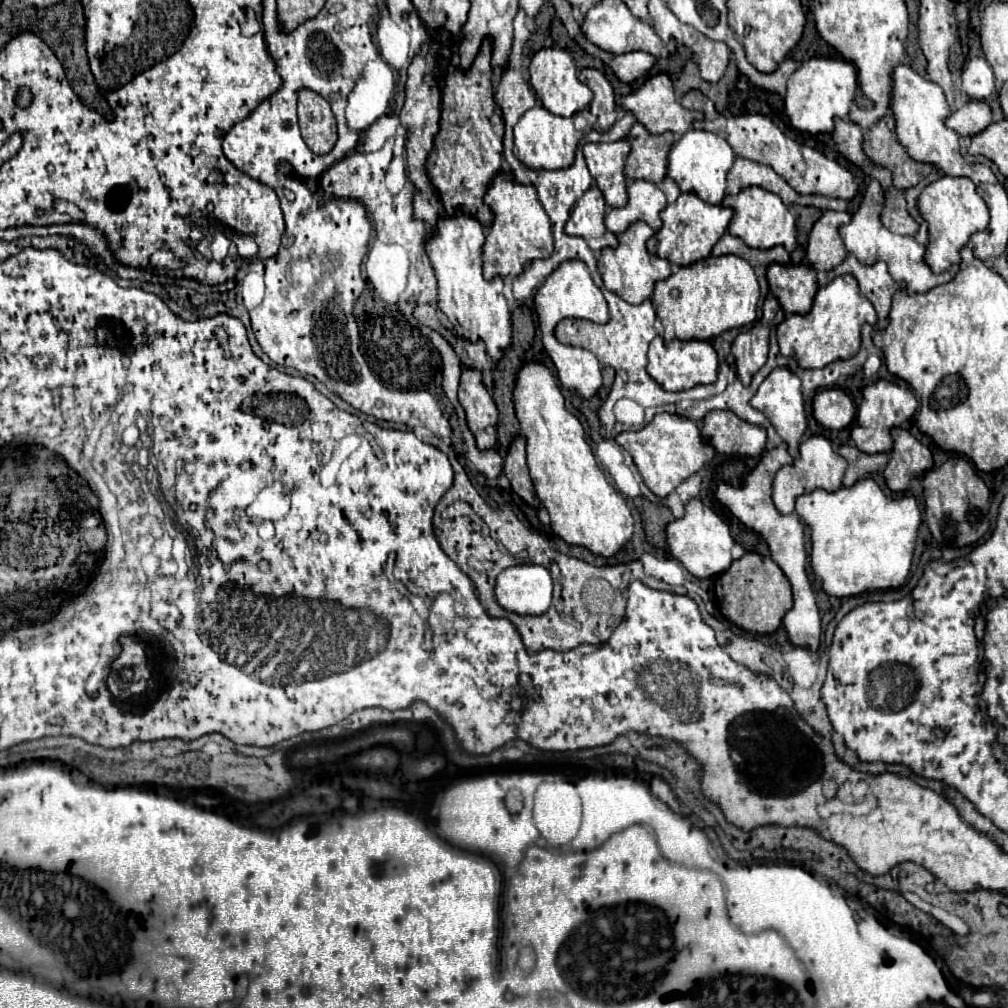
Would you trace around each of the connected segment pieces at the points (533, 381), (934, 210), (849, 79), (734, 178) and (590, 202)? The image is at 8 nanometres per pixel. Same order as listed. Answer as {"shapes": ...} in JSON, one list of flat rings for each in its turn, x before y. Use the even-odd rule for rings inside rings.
{"shapes":[[[523,362,517,372,513,400,521,432,527,438,529,476,551,516,553,532,565,542,585,546,605,558,619,552,633,536,631,510,597,466,579,418,565,408,565,398,553,372,541,362]],[[943,176,929,184,919,196,919,212,929,222,929,244,925,260,935,274,949,270,953,264,961,262,959,250,969,242,971,234,985,230,989,224,989,210,983,198,977,194,975,184,969,178]],[[811,58,803,62,787,80,785,112,797,130,809,134,831,132,835,118,845,118,857,90,857,68,849,60]],[[735,158,733,170,727,178,727,194,739,194,749,186,761,186,763,190,779,194,783,204,797,202,797,192,771,168,747,158]],[[591,186,573,206,571,218,565,226,567,234,581,236,591,250,601,250,605,246,615,248,617,236,609,232,603,224,605,220,605,198,597,186]]]}

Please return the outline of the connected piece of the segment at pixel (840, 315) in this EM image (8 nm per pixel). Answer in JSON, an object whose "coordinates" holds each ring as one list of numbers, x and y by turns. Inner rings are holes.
{"coordinates":[[851,274,837,276,827,286,817,290,815,300,813,300,813,308,807,314,803,314,803,316,791,314,777,326,777,340,779,340,781,354,795,358,801,368,823,368,835,360,851,358,857,354,857,350,861,346,861,326,865,322,869,322,869,324,877,322,877,312,875,312,873,304,859,292,859,284,857,284,855,276,851,276]]}

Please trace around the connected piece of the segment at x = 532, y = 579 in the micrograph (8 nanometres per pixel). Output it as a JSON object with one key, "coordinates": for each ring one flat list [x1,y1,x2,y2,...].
{"coordinates":[[537,564,513,566,499,574,495,596,511,612,539,616,551,606,553,578,547,568]]}

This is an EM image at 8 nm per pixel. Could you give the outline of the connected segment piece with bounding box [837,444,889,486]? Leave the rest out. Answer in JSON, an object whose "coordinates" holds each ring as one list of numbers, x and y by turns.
{"coordinates":[[848,444,839,446,837,452,849,462,849,466,845,470,843,486,855,484,859,478,863,478,863,476,867,476,879,468,885,468,889,462,887,454,865,454,865,452,857,450,855,446]]}

